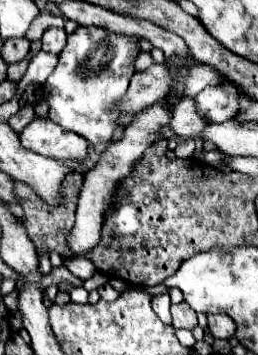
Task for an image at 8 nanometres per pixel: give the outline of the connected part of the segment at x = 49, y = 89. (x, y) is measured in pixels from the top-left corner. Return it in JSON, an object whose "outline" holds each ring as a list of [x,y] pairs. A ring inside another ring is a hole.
{"outline":[[[79,25],[77,31],[69,35],[55,71],[43,85],[43,99],[49,103],[49,119],[67,131],[83,135],[93,145],[109,143],[119,117],[115,103],[129,87],[137,55],[139,37],[113,33],[103,27]]]}

